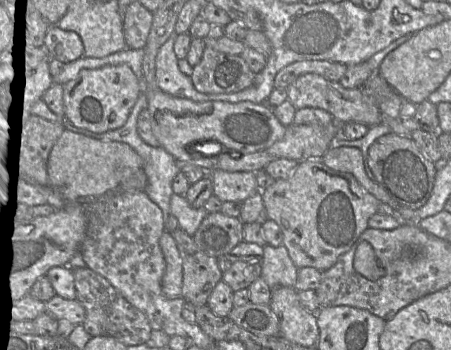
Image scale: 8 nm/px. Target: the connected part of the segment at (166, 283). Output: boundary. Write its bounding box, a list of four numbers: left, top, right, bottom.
[159,230,183,298]

